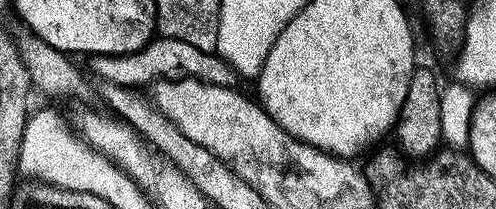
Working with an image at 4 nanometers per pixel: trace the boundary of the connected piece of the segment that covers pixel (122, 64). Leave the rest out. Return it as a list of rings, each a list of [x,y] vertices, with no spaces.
[[[154,37],[147,45],[131,53],[92,56],[88,63],[90,69],[98,75],[98,80],[134,89],[158,83],[160,79],[202,79],[224,87],[237,87],[239,83],[237,70],[220,55],[212,51],[195,49],[195,45],[187,45],[187,41],[164,37]]]

